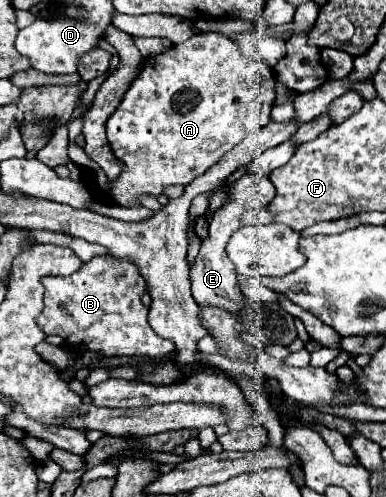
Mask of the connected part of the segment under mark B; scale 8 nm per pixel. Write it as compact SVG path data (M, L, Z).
M94 259L68 277L46 277L42 279L42 285L46 293L38 325L44 333L60 335L76 353L84 353L88 349L106 357L158 357L176 349L172 341L158 337L148 327L148 309L140 301L146 291L146 281L138 275L138 269L132 263L126 263L126 259Z

